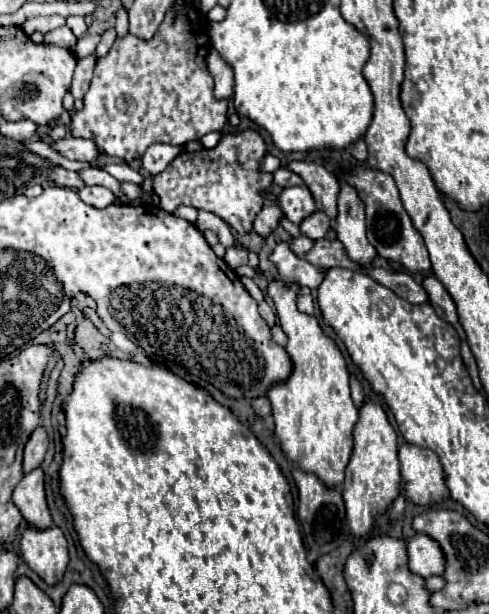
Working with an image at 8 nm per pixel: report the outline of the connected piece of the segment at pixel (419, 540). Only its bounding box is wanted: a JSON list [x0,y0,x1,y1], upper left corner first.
[408,534,446,578]

